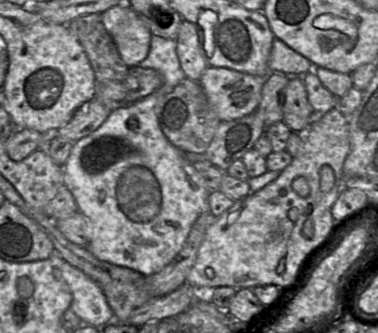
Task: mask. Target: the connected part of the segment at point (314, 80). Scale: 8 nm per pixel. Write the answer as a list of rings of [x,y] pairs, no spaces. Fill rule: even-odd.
[[[315,68],[302,77],[307,90],[309,103],[312,106],[309,127],[318,122],[330,110],[337,107],[339,102],[337,97],[323,85],[315,73]]]

